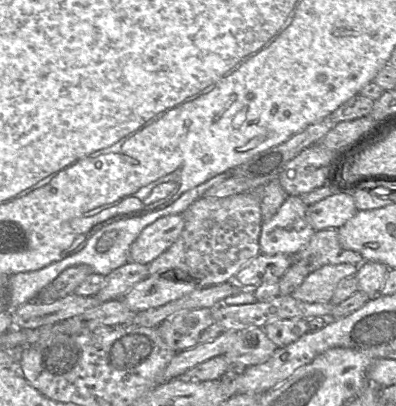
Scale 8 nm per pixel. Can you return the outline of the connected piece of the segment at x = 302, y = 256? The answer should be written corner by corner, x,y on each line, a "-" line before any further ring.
336,228
317,231
309,243
292,255
293,263
303,263
309,273
325,265
351,264
359,267
365,260
355,251
343,248

